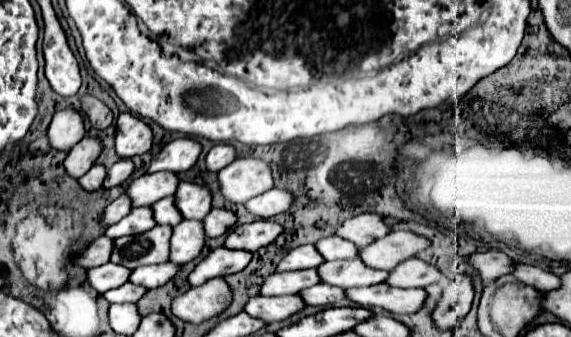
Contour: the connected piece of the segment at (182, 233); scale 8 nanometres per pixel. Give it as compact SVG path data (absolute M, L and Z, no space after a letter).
M182 220L178 226L174 226L174 236L170 240L170 262L174 264L186 264L200 256L206 242L204 224L198 220Z

